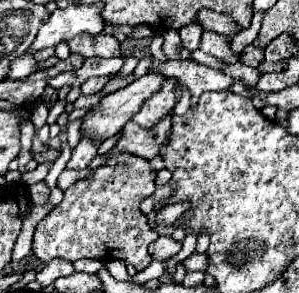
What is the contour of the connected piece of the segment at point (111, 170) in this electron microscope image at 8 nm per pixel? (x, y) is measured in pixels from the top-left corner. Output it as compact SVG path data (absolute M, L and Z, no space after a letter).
M110 150L106 162L100 168L94 168L90 178L72 184L68 192L64 192L62 204L36 226L32 246L34 256L42 262L54 258L64 258L68 262L96 258L108 262L118 258L132 264L138 272L144 270L152 262L148 246L158 234L146 224L146 216L140 212L140 202L154 194L154 178L156 170L148 160L128 152Z

